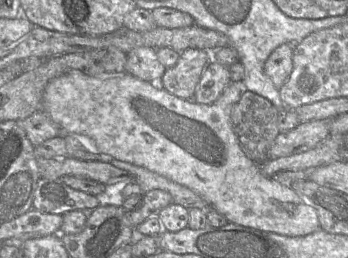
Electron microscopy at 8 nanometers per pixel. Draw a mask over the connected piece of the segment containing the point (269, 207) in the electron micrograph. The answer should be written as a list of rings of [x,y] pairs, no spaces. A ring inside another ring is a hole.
[[[126,69],[107,78],[70,70],[48,82],[43,93],[42,110],[62,132],[86,136],[100,152],[145,167],[188,187],[231,223],[290,237],[311,234],[321,229],[315,208],[305,203],[291,188],[265,175],[260,166],[246,155],[232,127],[232,110],[247,90],[243,80],[232,81],[214,103],[201,104],[169,93],[163,88],[161,79],[144,81],[128,74]]]

